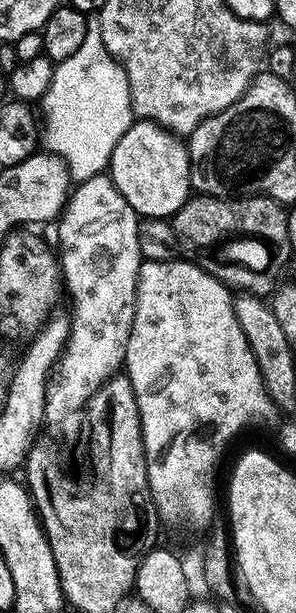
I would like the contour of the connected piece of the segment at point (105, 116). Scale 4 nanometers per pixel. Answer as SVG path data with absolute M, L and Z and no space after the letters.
M89 28L86 39L82 39L82 47L78 47L78 51L70 55L70 59L56 65L50 87L42 98L43 105L42 141L43 144L44 141L48 144L45 145L47 152L58 154L67 163L68 176L73 182L79 183L101 176L109 168L118 139L122 139L122 135L126 135L126 131L131 127L134 114L124 66L106 51L99 28Z

